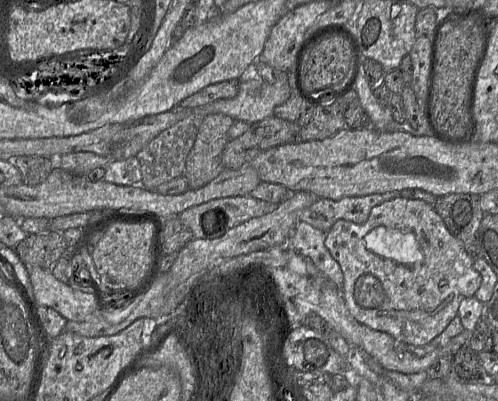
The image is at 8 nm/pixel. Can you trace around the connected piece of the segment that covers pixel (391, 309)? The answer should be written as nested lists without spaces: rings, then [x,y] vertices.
[[[398,197],[383,202],[372,208],[367,221],[363,224],[356,224],[347,220],[338,220],[330,230],[326,232],[325,246],[331,256],[338,262],[343,272],[342,296],[351,315],[358,322],[373,330],[387,333],[398,341],[415,346],[426,345],[441,334],[448,324],[458,316],[460,302],[464,298],[474,297],[482,281],[481,275],[475,270],[473,259],[465,250],[463,243],[449,232],[443,219],[436,212],[433,205],[422,200]]]

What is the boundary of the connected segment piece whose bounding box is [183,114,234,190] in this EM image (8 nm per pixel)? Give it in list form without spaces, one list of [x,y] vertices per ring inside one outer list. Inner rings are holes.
[[[224,114],[203,117],[183,172],[188,189],[199,189],[223,169],[222,152],[229,141],[228,131],[234,120]]]

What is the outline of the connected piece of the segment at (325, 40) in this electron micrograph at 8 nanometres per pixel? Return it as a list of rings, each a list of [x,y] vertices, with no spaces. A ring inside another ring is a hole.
[[[341,34],[323,35],[310,43],[303,53],[299,81],[305,91],[319,93],[328,89],[344,90],[351,84],[353,75],[353,49],[349,41]]]

